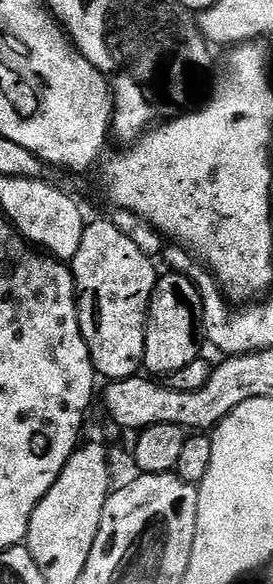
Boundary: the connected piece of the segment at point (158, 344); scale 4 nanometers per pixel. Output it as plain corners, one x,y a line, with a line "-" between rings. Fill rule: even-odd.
168,271
166,275
160,275
156,279
151,305
147,308
143,368
155,378
169,378
174,372
181,370
181,366
189,366
189,362
200,359
201,356
199,340
201,344
203,303
197,286
180,272

